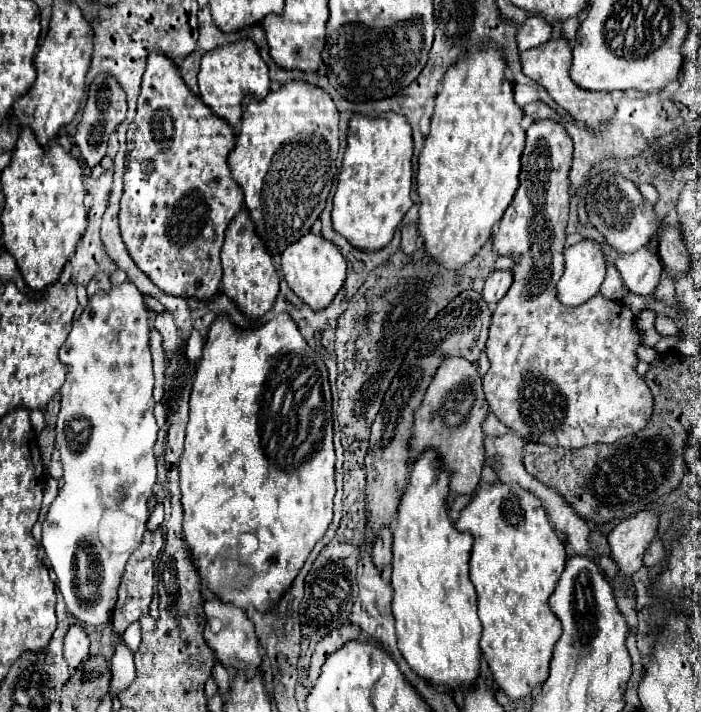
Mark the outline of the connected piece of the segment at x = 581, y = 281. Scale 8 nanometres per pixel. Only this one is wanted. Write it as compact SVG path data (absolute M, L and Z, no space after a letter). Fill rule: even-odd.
M582 240L564 250L564 274L556 292L564 306L580 306L598 294L606 274L602 248L592 240Z

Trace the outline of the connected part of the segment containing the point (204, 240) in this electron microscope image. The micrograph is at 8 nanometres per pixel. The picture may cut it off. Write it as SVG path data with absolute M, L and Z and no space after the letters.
M150 54L138 110L126 136L120 234L136 266L166 294L208 302L220 290L220 248L224 244L224 232L244 208L244 194L240 194L228 170L228 154L234 150L234 142L234 130L222 118L214 118L210 108L184 86L176 64L168 62L162 54Z

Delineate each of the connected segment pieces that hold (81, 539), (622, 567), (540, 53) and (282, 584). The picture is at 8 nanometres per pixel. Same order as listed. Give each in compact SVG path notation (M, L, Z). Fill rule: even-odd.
M126 281L120 286L112 286L108 292L96 292L88 300L88 306L72 324L66 342L58 350L60 362L70 368L60 390L62 408L56 424L56 448L62 454L64 484L58 498L50 506L46 522L42 524L42 548L58 576L58 588L66 600L68 612L74 614L86 628L102 626L112 616L124 566L142 542L148 518L148 498L152 496L152 486L156 484L154 442L158 424L154 418L156 402L152 400L154 370L148 332L148 306L144 296L136 290L136 286L132 286L132 282ZM72 420L88 422L86 442L80 442L78 450L70 448L66 436ZM86 542L92 544L94 556L88 554L88 548L84 546Z
M638 512L636 516L620 522L610 534L608 544L612 550L612 560L618 572L632 577L642 566L642 556L658 530L658 516L654 512Z
M564 38L550 40L538 48L526 50L520 54L522 72L532 78L536 84L546 88L546 92L552 96L552 100L564 108L576 122L584 122L592 132L598 132L604 124L608 124L616 112L616 106L612 102L610 94L592 94L588 90L580 90L572 78L570 78L570 66L572 66L572 52Z
M278 314L276 318L268 320L264 326L244 332L232 326L226 316L218 316L218 320L208 330L202 362L196 370L196 378L194 378L194 386L190 394L190 420L186 428L186 444L184 444L184 454L180 460L180 488L182 488L182 506L184 506L182 538L202 578L206 600L218 598L224 604L232 604L242 610L252 606L258 612L268 612L276 608L278 600L284 596L286 590L290 590L308 554L312 552L316 542L324 538L332 522L332 516L334 516L332 500L336 494L334 464L336 464L336 454L332 444L332 396L330 396L330 384L328 384L328 370L322 358L318 358L308 348L304 338L300 338L298 326L292 322L292 318L288 318L288 314Z

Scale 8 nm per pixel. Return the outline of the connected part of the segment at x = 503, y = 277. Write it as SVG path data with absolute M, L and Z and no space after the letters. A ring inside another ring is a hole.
M494 270L486 284L484 284L484 292L482 292L482 298L486 300L488 308L494 310L494 306L506 296L508 288L512 284L512 272L510 270Z

